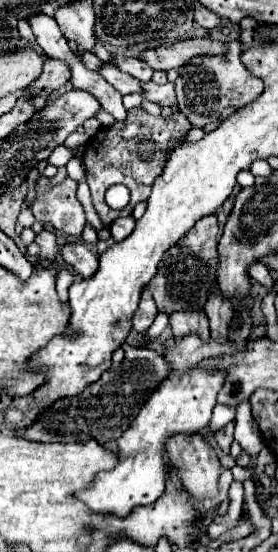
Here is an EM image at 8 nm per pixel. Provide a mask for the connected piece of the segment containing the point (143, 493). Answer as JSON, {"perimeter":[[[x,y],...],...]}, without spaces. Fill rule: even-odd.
{"perimeter":[[[243,302],[241,304],[241,328],[233,328],[229,330],[227,338],[207,338],[203,340],[201,336],[197,334],[189,334],[189,336],[183,336],[181,340],[175,340],[175,338],[169,338],[165,348],[163,348],[163,356],[165,360],[171,364],[171,374],[169,378],[165,378],[159,388],[155,388],[153,396],[149,396],[149,400],[145,402],[145,408],[141,408],[141,412],[137,414],[137,420],[133,420],[133,424],[127,428],[127,432],[121,436],[119,440],[119,452],[121,452],[121,460],[119,464],[111,470],[111,472],[101,472],[95,476],[95,482],[83,490],[83,492],[77,492],[77,498],[83,500],[93,512],[105,512],[105,514],[115,514],[115,516],[127,516],[133,508],[141,506],[141,504],[153,504],[165,490],[165,478],[167,478],[167,464],[165,464],[165,440],[173,434],[195,434],[195,432],[201,432],[209,420],[211,420],[211,410],[213,406],[217,404],[217,394],[225,382],[225,372],[221,370],[205,370],[201,366],[203,360],[209,360],[209,358],[217,358],[217,356],[223,356],[223,354],[235,354],[235,352],[243,352],[245,346],[247,346],[247,338],[249,338],[249,332],[251,332],[251,314],[249,314],[249,308],[247,304]]]}

